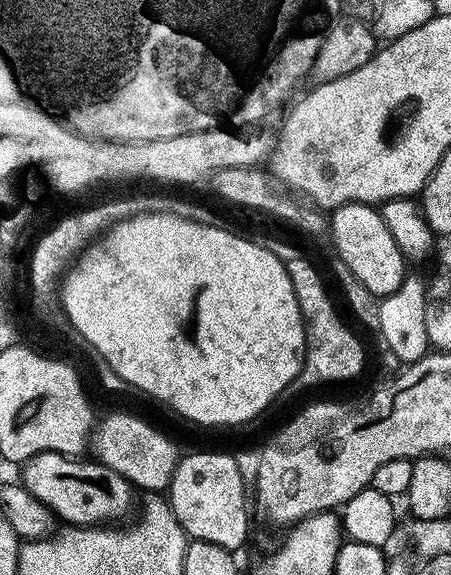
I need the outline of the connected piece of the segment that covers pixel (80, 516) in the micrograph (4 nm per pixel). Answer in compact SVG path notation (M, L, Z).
M64 451L35 453L20 469L20 483L24 484L31 495L39 498L43 506L51 509L58 521L65 520L61 522L66 525L109 526L114 522L124 521L124 516L133 508L133 485L96 458L76 460L77 458Z

